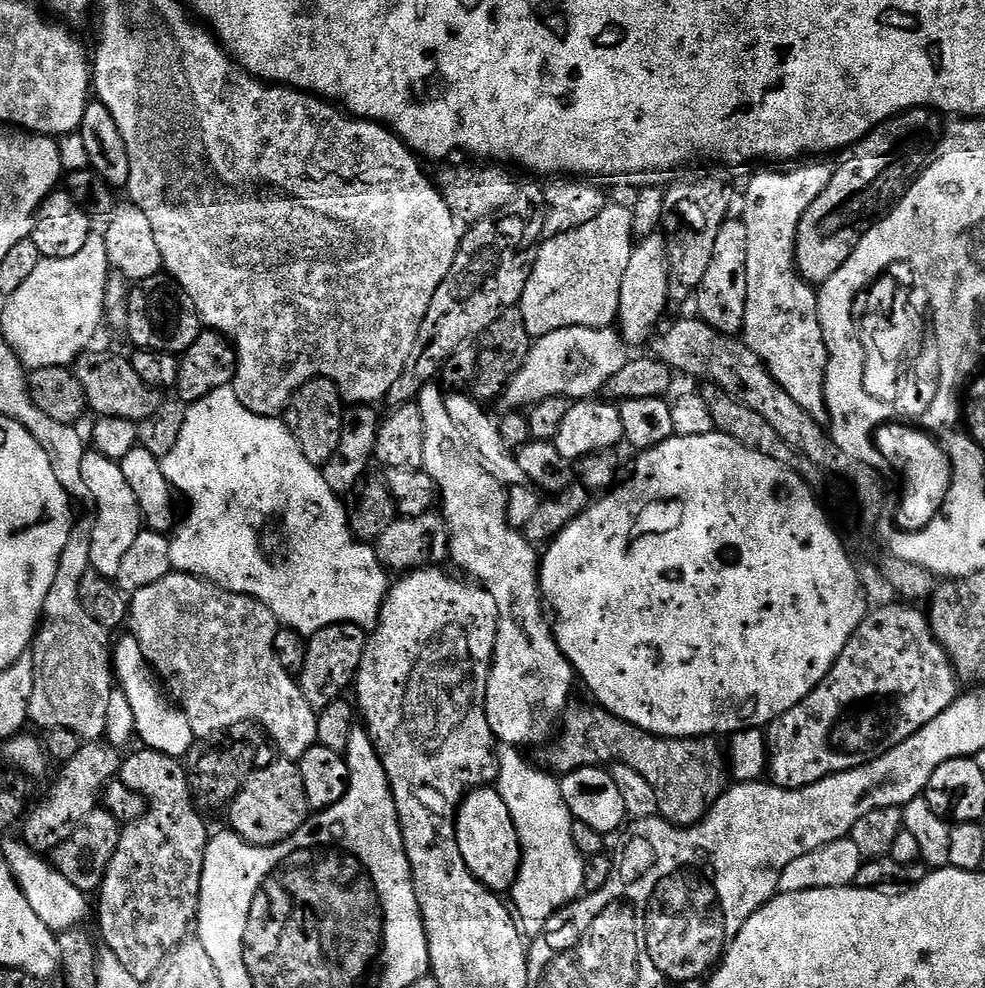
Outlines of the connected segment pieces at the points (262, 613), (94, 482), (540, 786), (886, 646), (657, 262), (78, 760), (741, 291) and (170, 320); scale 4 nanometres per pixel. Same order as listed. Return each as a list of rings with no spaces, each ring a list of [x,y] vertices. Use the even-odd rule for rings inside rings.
[[[171,571],[166,578],[162,578],[162,582],[154,582],[154,586],[146,586],[146,590],[131,593],[128,620],[130,621],[131,635],[135,636],[138,646],[142,646],[142,654],[146,654],[148,663],[152,665],[157,677],[162,681],[169,697],[178,702],[178,707],[186,714],[186,718],[190,722],[190,730],[194,730],[197,738],[214,734],[226,726],[234,726],[238,722],[250,720],[264,729],[283,759],[299,762],[302,754],[306,754],[306,750],[315,746],[318,734],[317,709],[312,708],[310,702],[306,702],[299,683],[290,674],[286,674],[286,670],[282,670],[282,666],[278,663],[278,657],[274,655],[274,638],[278,631],[278,621],[276,615],[265,604],[258,602],[252,596],[220,588],[209,580],[203,580],[185,572]]]
[[[94,450],[85,451],[82,458],[82,482],[84,492],[96,499],[96,516],[92,520],[92,541],[90,542],[91,571],[114,578],[122,567],[122,558],[130,550],[134,538],[142,530],[142,513],[135,491],[126,482],[119,463]]]
[[[499,745],[494,787],[502,794],[506,810],[510,810],[520,839],[520,873],[510,893],[510,904],[521,929],[535,938],[550,917],[585,891],[586,860],[574,844],[574,817],[562,798],[561,781],[533,761],[532,765],[520,752],[517,745]]]
[[[904,602],[895,603],[888,604],[885,608],[878,609],[877,612],[876,609],[869,611],[863,622],[858,626],[858,630],[850,638],[850,642],[846,642],[842,654],[836,659],[834,666],[826,674],[826,678],[822,683],[805,700],[798,702],[798,706],[786,710],[786,714],[782,714],[773,724],[767,725],[768,772],[770,773],[771,783],[776,784],[779,788],[805,788],[814,782],[832,776],[835,772],[845,772],[851,768],[868,764],[882,754],[889,752],[894,745],[906,742],[906,738],[910,738],[915,732],[922,730],[922,726],[926,726],[934,718],[938,718],[938,714],[945,712],[956,701],[958,695],[958,689],[956,689],[956,684],[958,685],[956,670],[952,667],[952,659],[948,657],[948,651],[939,644],[935,634],[932,633],[929,617],[925,613],[923,616],[916,609],[919,607],[909,606]]]
[[[648,234],[633,247],[630,266],[626,266],[626,278],[622,278],[618,331],[625,345],[647,345],[658,325],[660,315],[670,308],[668,299],[668,253],[663,235]]]
[[[107,742],[81,743],[74,758],[62,764],[61,772],[57,774],[52,789],[45,794],[44,801],[33,812],[31,809],[27,813],[23,821],[23,842],[39,854],[55,852],[58,845],[66,842],[66,838],[70,838],[70,834],[84,824],[86,814],[90,814],[101,803],[105,786],[119,777],[121,763],[122,752],[119,747],[112,747]]]
[[[729,218],[718,230],[718,238],[714,242],[714,258],[710,258],[710,266],[706,270],[706,278],[702,278],[699,288],[694,293],[694,304],[699,319],[706,321],[711,328],[727,336],[736,336],[744,331],[746,318],[746,246],[749,232],[743,219]]]
[[[167,274],[135,281],[127,293],[128,336],[137,349],[155,352],[184,353],[199,338],[202,325],[200,315],[186,290]]]

